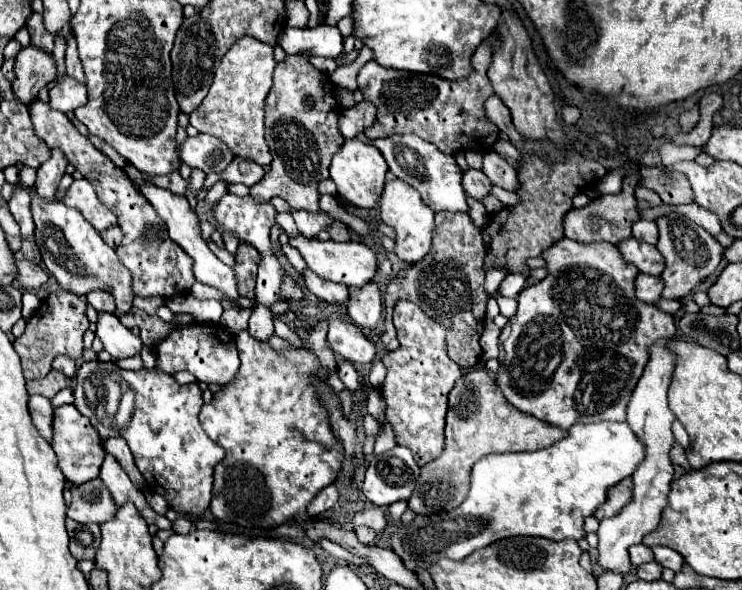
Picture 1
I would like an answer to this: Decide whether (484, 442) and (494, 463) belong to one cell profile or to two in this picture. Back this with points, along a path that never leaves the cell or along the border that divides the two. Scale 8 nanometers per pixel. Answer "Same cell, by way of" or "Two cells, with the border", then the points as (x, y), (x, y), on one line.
Two cells, with the border (460, 506), (468, 496), (473, 466), (481, 458), (494, 453), (528, 452), (547, 448)

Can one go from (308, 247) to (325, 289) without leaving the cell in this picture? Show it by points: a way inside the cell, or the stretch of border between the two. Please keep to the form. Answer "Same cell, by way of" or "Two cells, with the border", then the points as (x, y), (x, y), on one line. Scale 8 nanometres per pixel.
Two cells, with the border (307, 268), (310, 268), (315, 274), (318, 274), (325, 280), (332, 280), (348, 287)

